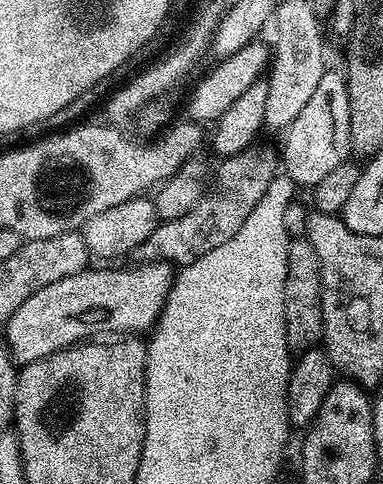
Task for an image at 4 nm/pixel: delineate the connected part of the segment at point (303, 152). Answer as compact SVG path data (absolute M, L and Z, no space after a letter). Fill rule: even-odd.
M325 72L320 84L314 89L313 96L306 101L305 108L286 126L283 150L281 148L281 166L283 170L287 169L284 170L286 177L296 187L314 188L344 161L343 153L348 153L351 132L351 109L345 101L346 96L344 79L340 75L338 78L331 72Z

